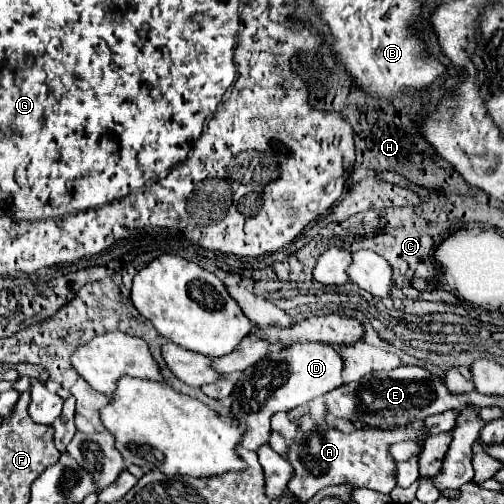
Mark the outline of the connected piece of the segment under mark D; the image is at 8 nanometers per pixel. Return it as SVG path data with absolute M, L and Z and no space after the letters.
M294 343L282 351L266 355L256 365L242 371L230 395L230 415L244 423L246 431L242 435L240 447L256 451L258 445L268 443L270 437L270 417L278 411L290 411L300 407L316 397L326 395L328 391L340 387L344 361L342 355L332 345L322 343Z

